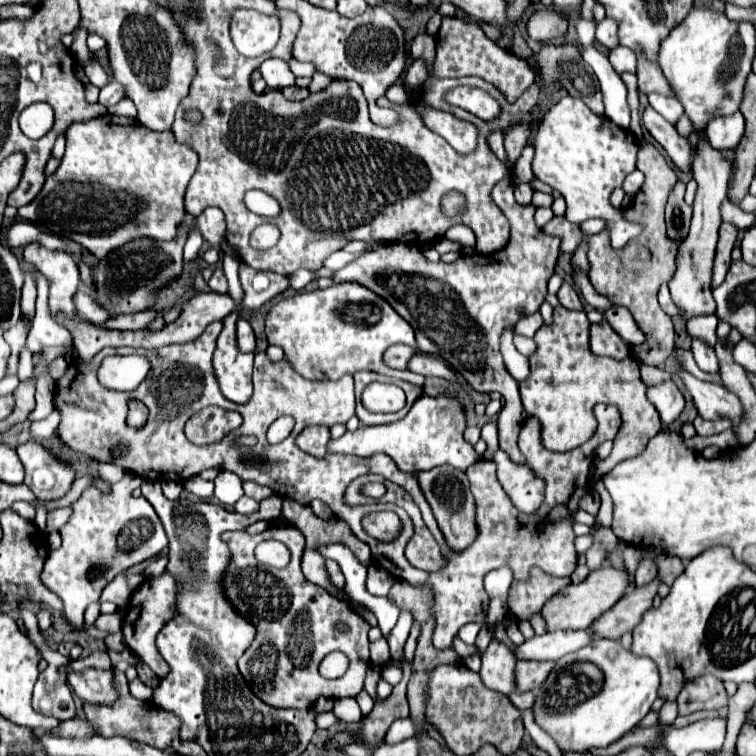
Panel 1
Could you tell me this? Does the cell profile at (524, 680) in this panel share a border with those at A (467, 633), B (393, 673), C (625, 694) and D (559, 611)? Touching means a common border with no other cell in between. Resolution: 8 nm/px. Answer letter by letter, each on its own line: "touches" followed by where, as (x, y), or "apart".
A: apart
B: apart
C: touches (545, 678)
D: apart

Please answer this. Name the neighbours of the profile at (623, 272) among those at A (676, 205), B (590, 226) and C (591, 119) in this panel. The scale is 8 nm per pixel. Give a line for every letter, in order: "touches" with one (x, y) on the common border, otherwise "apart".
A: touches (668, 233)
B: touches (596, 233)
C: touches (631, 238)

